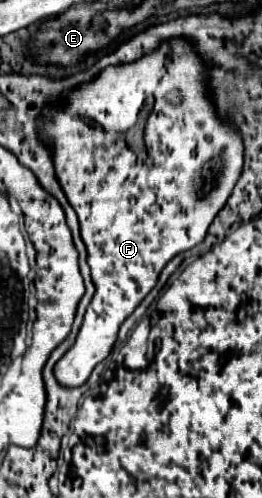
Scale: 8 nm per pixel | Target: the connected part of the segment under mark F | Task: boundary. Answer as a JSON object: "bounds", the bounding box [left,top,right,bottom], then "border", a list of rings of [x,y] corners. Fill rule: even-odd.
{"bounds":[37,39,243,387],"border":[[[173,39],[173,41],[163,43],[159,49],[147,53],[145,57],[141,57],[139,61],[135,61],[135,63],[131,63],[131,65],[107,67],[107,69],[105,69],[97,79],[93,79],[91,83],[85,83],[85,85],[77,87],[77,89],[69,95],[69,99],[67,99],[65,105],[61,105],[61,107],[47,107],[45,113],[37,119],[39,131],[45,131],[45,133],[41,133],[41,137],[45,137],[45,141],[51,141],[51,143],[53,143],[55,173],[57,173],[57,179],[59,179],[59,183],[61,183],[61,187],[63,187],[63,191],[65,191],[69,203],[71,203],[71,207],[75,209],[75,213],[77,213],[77,217],[79,217],[81,237],[83,237],[83,243],[85,243],[85,247],[87,247],[87,263],[89,263],[89,267],[91,267],[91,277],[93,277],[93,283],[95,283],[95,295],[93,295],[93,299],[91,299],[91,303],[89,303],[89,307],[87,307],[87,311],[85,311],[85,319],[83,319],[83,325],[81,325],[81,329],[79,329],[79,333],[77,333],[77,339],[75,339],[73,347],[71,347],[71,349],[61,357],[61,361],[55,365],[55,377],[57,377],[57,381],[59,381],[61,385],[65,385],[65,387],[79,387],[79,385],[83,385],[83,383],[89,379],[89,375],[91,375],[91,371],[95,369],[95,365],[101,363],[101,361],[111,353],[111,347],[113,347],[113,343],[115,343],[115,339],[117,339],[117,331],[119,331],[121,323],[135,311],[135,307],[143,301],[143,297],[155,287],[157,277],[159,277],[161,269],[165,267],[165,263],[167,263],[169,259],[173,259],[175,255],[179,255],[179,253],[183,253],[183,251],[195,247],[197,243],[201,243],[201,241],[205,239],[211,221],[213,221],[215,215],[221,211],[221,207],[227,203],[227,199],[229,199],[229,195],[231,195],[235,183],[237,183],[237,179],[239,179],[239,175],[241,175],[241,167],[243,167],[243,145],[241,145],[241,137],[239,137],[235,125],[231,125],[229,121],[221,121],[221,119],[217,117],[215,107],[213,107],[213,103],[211,103],[207,91],[203,91],[203,87],[205,87],[205,85],[203,85],[203,67],[201,67],[199,55],[197,55],[197,53],[193,51],[193,47],[191,47],[189,43],[185,43],[183,39]],[[173,89],[179,93],[179,103],[171,103],[171,101],[169,101],[169,95],[173,93]],[[195,117],[199,119],[199,121],[197,121],[197,131],[195,131],[195,125],[193,125],[193,121],[191,121],[191,119],[195,119]],[[135,127],[141,127],[141,131],[143,131],[143,135],[141,135],[141,137],[143,137],[143,147],[139,147],[139,149],[137,149],[137,147],[131,147],[131,145],[127,143],[127,139],[121,137],[123,133],[127,133],[127,131],[131,131],[131,129],[135,129]],[[207,165],[209,165],[209,169],[215,169],[215,179],[217,179],[217,183],[213,183],[211,187],[205,187],[205,183],[203,183],[203,167],[207,167]]]}

